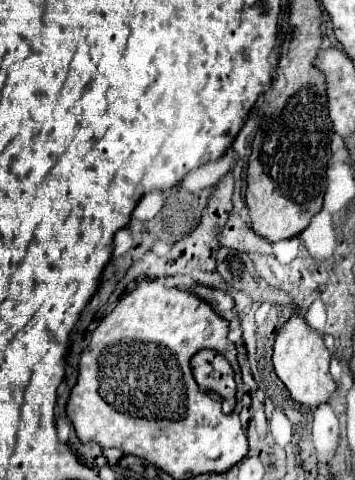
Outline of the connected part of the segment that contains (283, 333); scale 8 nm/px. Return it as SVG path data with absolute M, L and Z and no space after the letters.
M294 314L278 332L276 342L274 342L274 370L278 374L278 378L284 382L284 386L288 388L290 396L310 408L316 408L324 402L328 402L328 398L332 396L332 392L336 390L336 382L332 380L332 374L328 370L330 364L330 352L324 346L322 334L318 334L316 330L308 328L306 320L298 314Z

